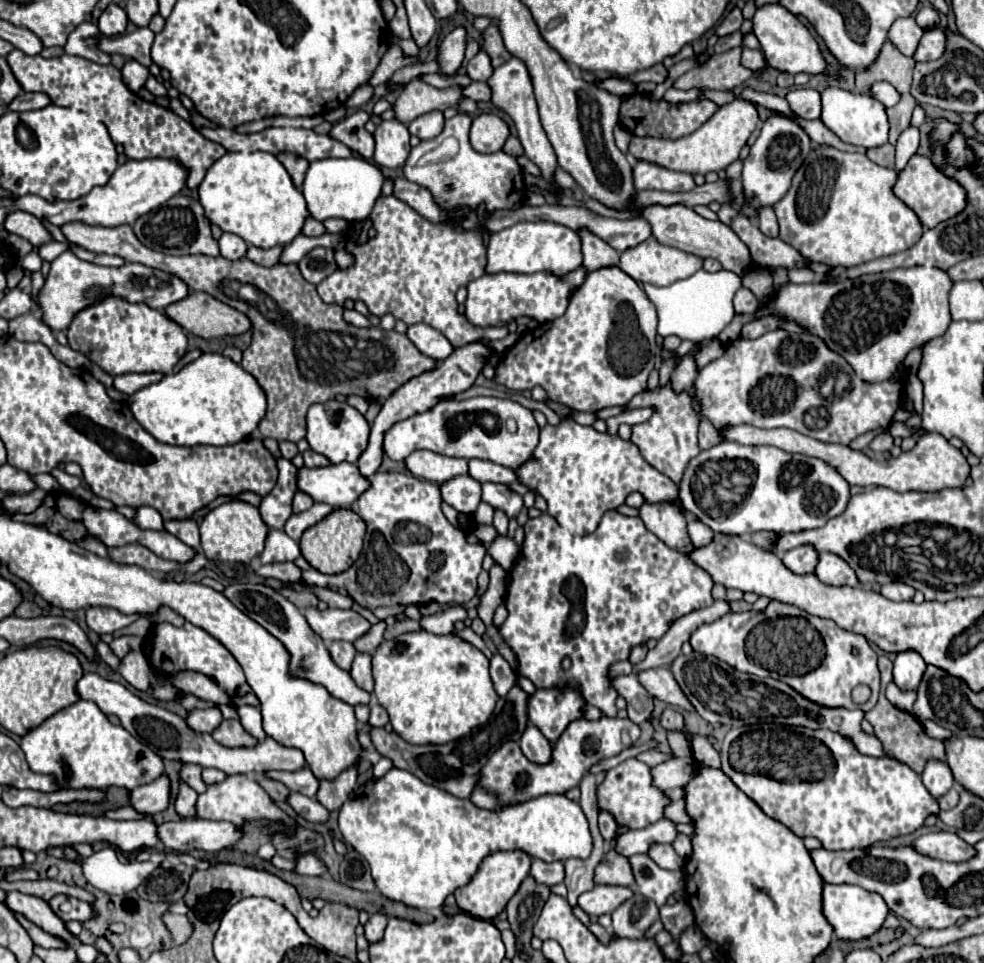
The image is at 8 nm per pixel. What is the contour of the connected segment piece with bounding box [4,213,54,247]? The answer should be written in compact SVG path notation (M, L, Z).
M10 213L8 221L4 221L4 227L6 231L28 239L34 247L54 241L50 231L42 225L42 221L38 217L32 217L30 213Z

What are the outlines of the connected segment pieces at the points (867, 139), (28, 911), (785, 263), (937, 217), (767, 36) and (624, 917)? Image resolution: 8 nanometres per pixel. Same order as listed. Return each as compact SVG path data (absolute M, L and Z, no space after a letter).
M826 87L820 93L820 97L822 97L822 113L820 113L822 123L844 143L862 145L866 149L888 143L888 117L886 107L880 101L864 93L852 93L840 87Z
M8 893L6 905L12 911L22 913L28 921L36 923L46 933L66 941L70 947L78 945L78 939L66 929L64 921L60 921L60 917L56 917L56 913L52 913L50 905L46 901L40 901L40 897L28 897L24 893Z
M742 213L732 221L732 231L748 245L752 253L752 267L804 267L808 261L792 249L792 245L784 243L782 239L772 239L766 237L756 221L744 217Z
M922 155L910 157L908 165L898 173L892 191L900 201L904 201L918 215L922 227L936 227L940 221L946 221L948 217L960 213L960 209L964 209L966 205L964 187L952 181L950 177L946 177L944 173L940 173L940 169L932 165L930 157L922 157Z
M766 3L766 5L758 7L752 21L754 21L754 35L758 37L770 67L774 67L778 71L788 71L792 75L796 75L800 71L814 75L814 73L822 73L826 69L826 61L818 49L816 39L810 35L806 25L800 23L796 19L796 15L792 15L780 3Z
M638 891L612 913L612 931L620 939L644 939L644 933L658 919L658 907Z

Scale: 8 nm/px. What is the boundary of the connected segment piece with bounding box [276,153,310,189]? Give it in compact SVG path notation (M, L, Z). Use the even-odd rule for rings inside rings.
M278 153L276 157L284 163L288 175L292 177L292 183L300 189L300 187L302 187L302 181L304 181L304 175L306 175L310 163L308 163L306 159L302 159L300 155L294 155L294 153Z

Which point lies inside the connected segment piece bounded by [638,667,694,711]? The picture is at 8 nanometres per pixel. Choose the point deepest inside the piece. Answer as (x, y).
(660, 683)

